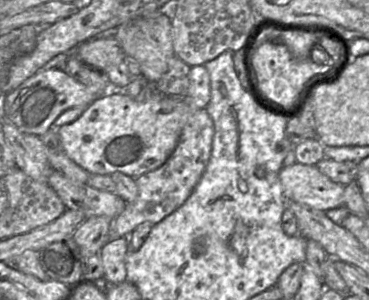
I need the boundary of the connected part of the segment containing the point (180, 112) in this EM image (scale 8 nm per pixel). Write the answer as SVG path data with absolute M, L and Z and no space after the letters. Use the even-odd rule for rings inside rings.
M204 65L190 68L189 81L188 92L185 96L168 96L156 92L144 101L137 101L119 92L103 94L85 109L78 120L57 129L65 153L89 175L110 176L115 172L121 172L135 179L159 168L176 148L189 116L198 109L206 108L210 101L210 75Z

